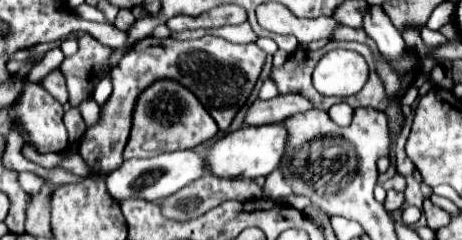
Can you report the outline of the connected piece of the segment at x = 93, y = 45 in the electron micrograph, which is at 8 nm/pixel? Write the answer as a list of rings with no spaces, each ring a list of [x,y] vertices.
[[[89,33],[79,35],[79,51],[73,57],[65,57],[61,69],[67,79],[69,103],[73,107],[77,107],[85,97],[89,97],[89,93],[93,93],[103,73],[109,73],[109,69],[105,67],[109,55],[111,47],[101,45]]]

